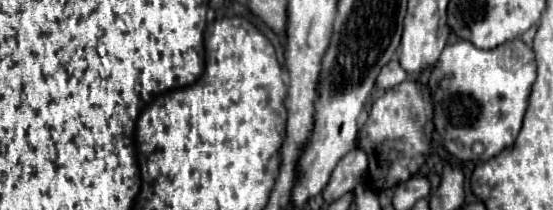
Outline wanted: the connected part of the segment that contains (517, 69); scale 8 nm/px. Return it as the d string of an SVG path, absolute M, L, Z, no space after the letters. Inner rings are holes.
M521 39L487 51L477 49L469 41L447 45L429 77L433 123L435 131L441 135L443 147L461 161L487 161L511 147L519 135L535 75L535 55ZM475 141L485 145L481 157L471 151Z

